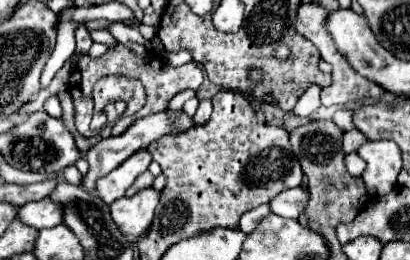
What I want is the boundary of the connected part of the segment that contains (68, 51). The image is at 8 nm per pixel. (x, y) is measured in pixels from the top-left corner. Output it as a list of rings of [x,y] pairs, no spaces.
[[[74,21],[58,23],[56,45],[41,75],[42,88],[49,86],[55,74],[74,53],[76,49],[75,30],[77,27],[78,23]]]

